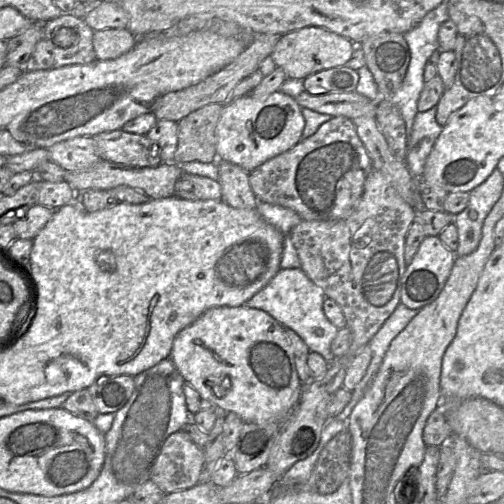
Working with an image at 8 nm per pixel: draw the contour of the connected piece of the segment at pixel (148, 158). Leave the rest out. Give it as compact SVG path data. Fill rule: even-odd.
M117 129L92 137L104 160L136 167L156 167L162 163L158 145L146 135Z

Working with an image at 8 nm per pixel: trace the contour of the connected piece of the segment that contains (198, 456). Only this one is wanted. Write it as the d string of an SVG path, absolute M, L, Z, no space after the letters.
M182 431L163 443L151 468L150 480L165 494L185 490L199 483L204 465L203 448Z

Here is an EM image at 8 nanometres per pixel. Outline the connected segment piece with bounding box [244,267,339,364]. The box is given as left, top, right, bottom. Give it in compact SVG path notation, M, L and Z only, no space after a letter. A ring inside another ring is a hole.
M299 268L279 269L269 283L253 295L244 305L263 310L283 327L293 330L312 352L319 353L329 364L335 356L331 343L338 333L323 312L323 290L315 285Z

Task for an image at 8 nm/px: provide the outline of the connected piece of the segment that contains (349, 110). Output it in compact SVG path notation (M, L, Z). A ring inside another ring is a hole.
M304 90L294 98L301 108L329 114L346 116L351 120L360 116L375 117L376 104L356 91L337 93L312 93Z

